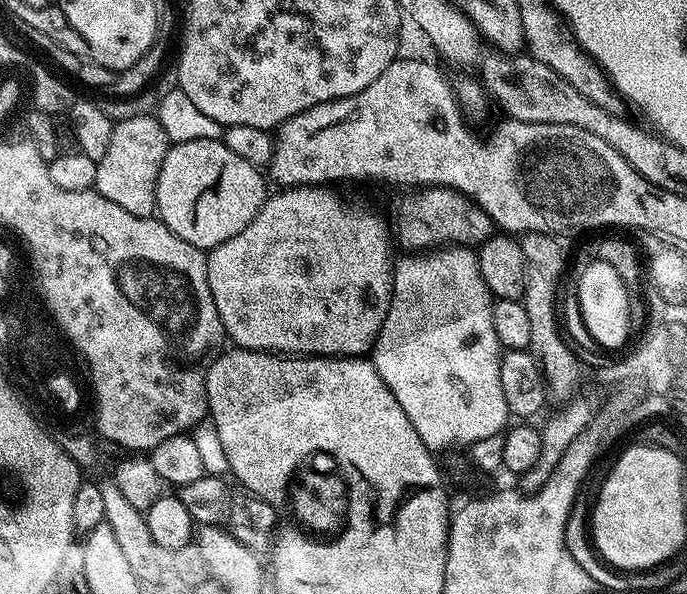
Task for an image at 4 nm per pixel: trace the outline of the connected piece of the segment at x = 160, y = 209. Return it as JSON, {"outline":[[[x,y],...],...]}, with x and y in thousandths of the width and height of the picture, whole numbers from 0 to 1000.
{"outline":[[[325,234],[278,236],[250,242],[230,293],[227,357],[239,379],[253,394],[259,394],[259,401],[277,407],[285,418],[307,421],[341,401],[341,394],[352,394],[352,387],[358,387],[358,380],[370,374],[392,328],[393,316],[389,315],[392,316],[392,311],[387,308],[386,291],[364,271],[341,259],[341,254],[328,246]]]}

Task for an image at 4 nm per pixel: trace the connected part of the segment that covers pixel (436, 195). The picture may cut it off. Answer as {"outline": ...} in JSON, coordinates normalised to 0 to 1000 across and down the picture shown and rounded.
{"outline":[[[617,313],[601,323],[606,325],[595,337],[584,340],[576,377],[574,370],[574,397],[588,421],[620,421],[648,407],[664,414],[697,414],[719,396],[713,360],[683,330],[639,313]]]}

